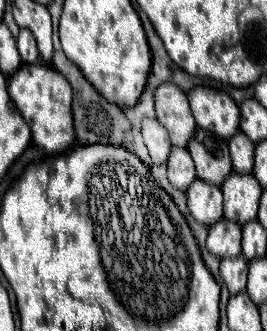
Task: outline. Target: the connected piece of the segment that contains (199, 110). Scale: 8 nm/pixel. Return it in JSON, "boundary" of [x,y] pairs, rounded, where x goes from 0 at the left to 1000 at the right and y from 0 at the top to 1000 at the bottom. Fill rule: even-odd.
{"boundary":[[[727,263],[704,281],[704,305],[749,390],[809,402],[831,420],[861,420],[891,396],[899,329],[854,281],[787,263]]]}

